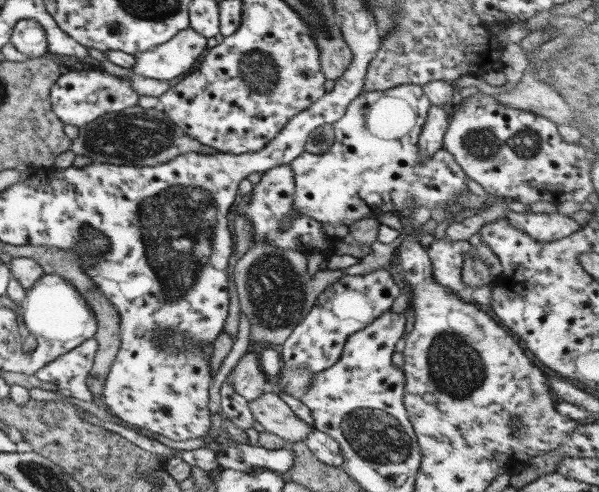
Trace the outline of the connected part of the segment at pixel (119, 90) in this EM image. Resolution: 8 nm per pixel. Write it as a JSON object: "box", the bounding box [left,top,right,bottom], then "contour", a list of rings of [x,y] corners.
{"box":[51,70,138,128],"contour":[[[72,70],[60,74],[58,81],[51,89],[52,109],[66,125],[75,125],[78,128],[88,125],[91,121],[108,113],[122,111],[127,107],[138,104],[138,93],[132,89],[129,79],[116,77],[102,70]]]}

